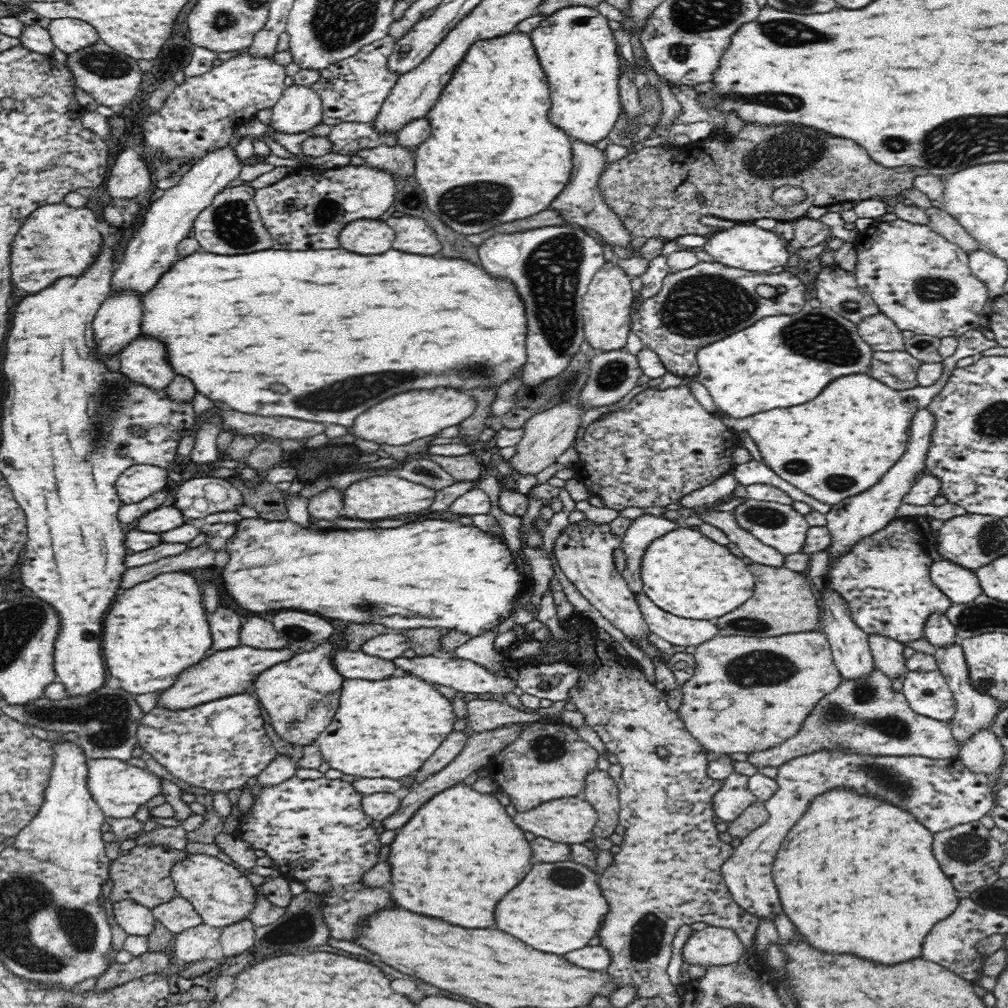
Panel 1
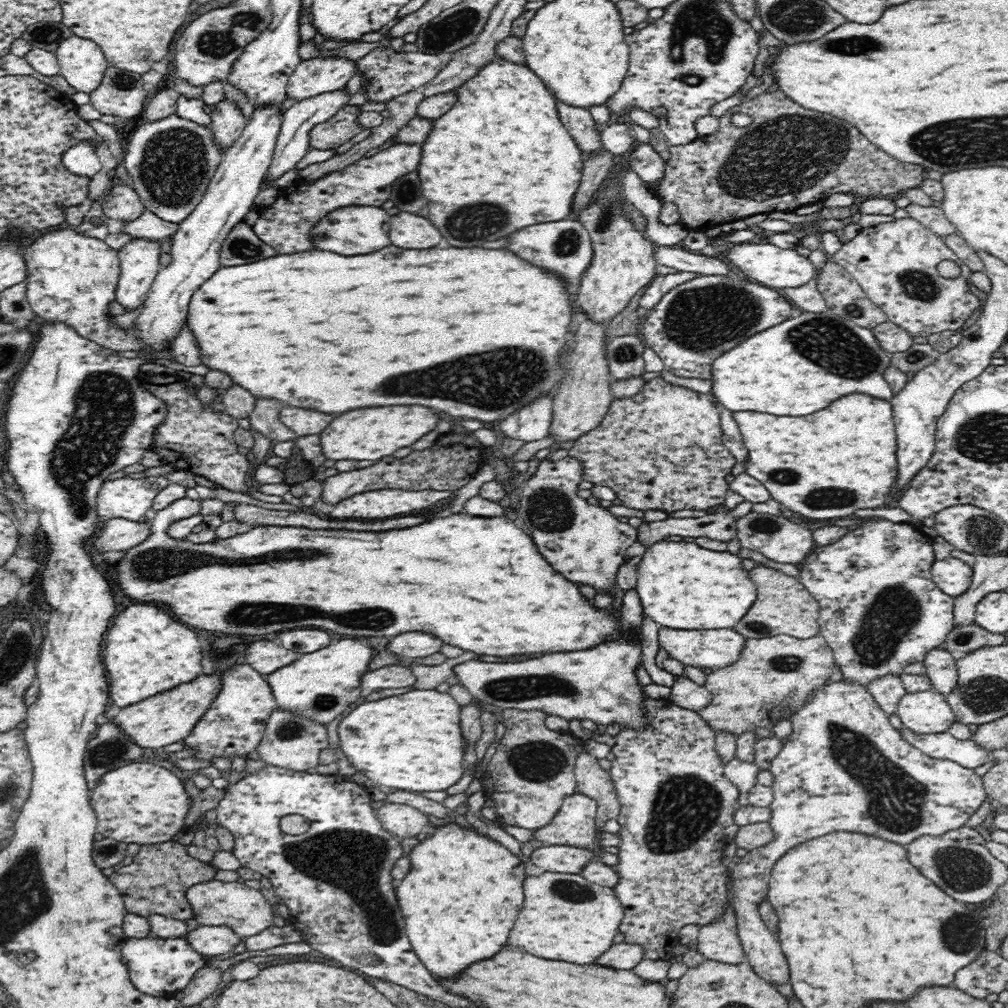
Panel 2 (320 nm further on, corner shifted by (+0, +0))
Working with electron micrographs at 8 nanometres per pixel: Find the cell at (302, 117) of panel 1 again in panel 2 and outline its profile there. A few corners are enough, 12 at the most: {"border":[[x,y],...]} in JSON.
{"border":[[337,54],[302,60],[287,96],[340,90],[359,72]]}

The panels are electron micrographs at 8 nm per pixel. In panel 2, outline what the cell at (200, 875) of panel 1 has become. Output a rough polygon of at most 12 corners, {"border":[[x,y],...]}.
{"border":[[214,879],[188,889],[196,918],[249,938],[275,910],[254,884]]}

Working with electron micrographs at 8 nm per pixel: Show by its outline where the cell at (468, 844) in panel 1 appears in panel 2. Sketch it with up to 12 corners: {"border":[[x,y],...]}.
{"border":[[458,824],[396,883],[408,940],[440,982],[492,958],[524,864]]}

